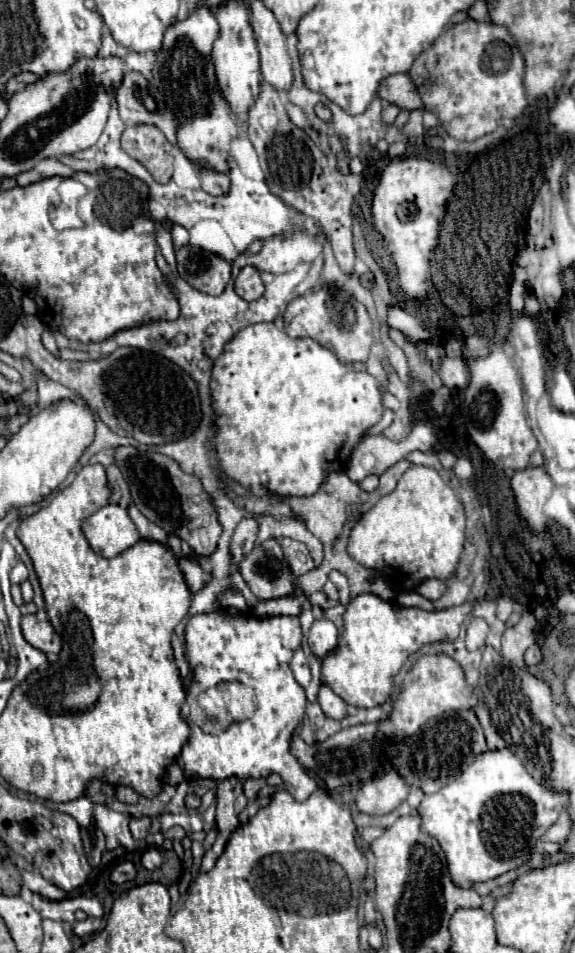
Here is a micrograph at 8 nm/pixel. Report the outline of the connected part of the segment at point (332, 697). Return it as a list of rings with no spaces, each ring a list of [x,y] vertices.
[[[320,684],[318,702],[320,702],[324,714],[328,714],[328,718],[340,720],[340,718],[344,718],[344,716],[348,714],[346,702],[344,702],[340,696],[336,696],[336,694],[330,690],[330,686],[326,686],[326,684]]]

